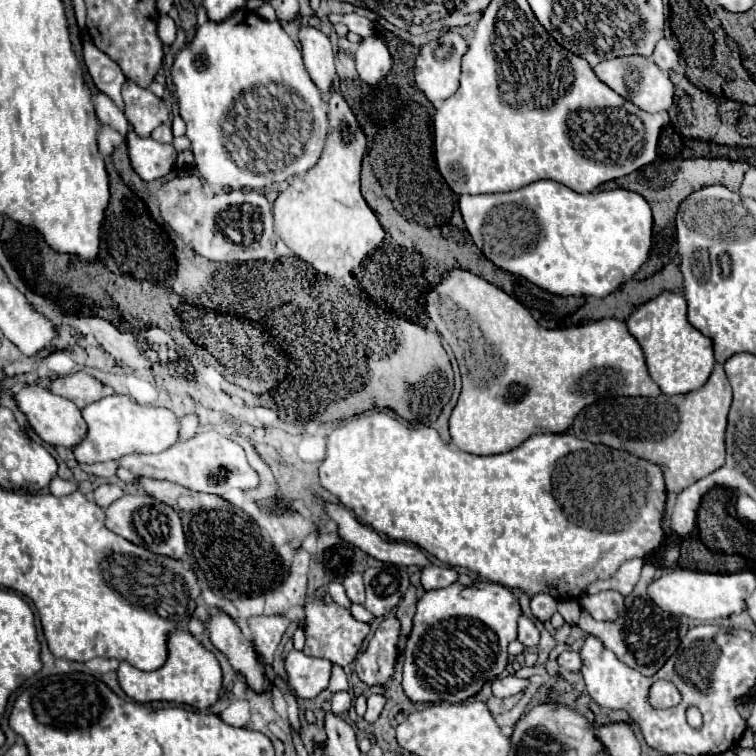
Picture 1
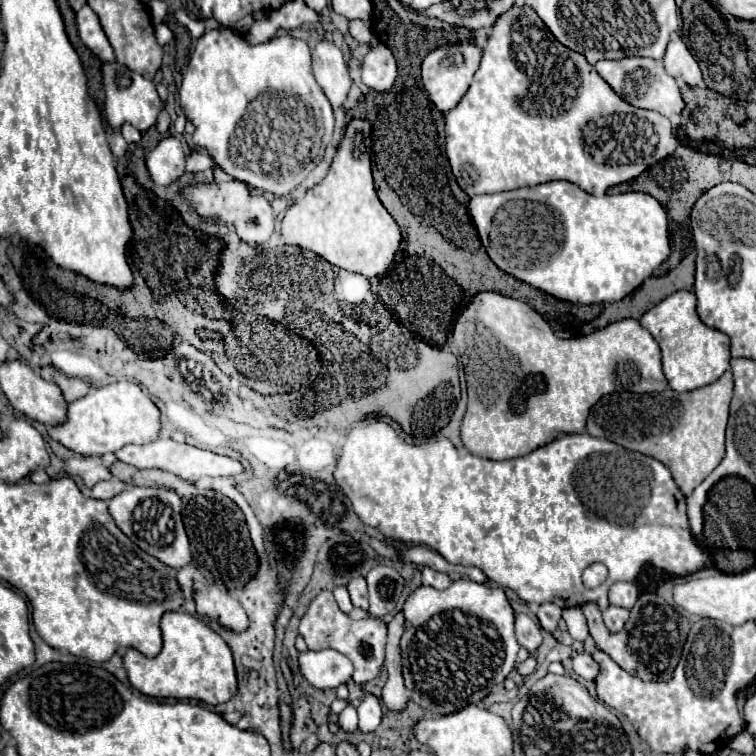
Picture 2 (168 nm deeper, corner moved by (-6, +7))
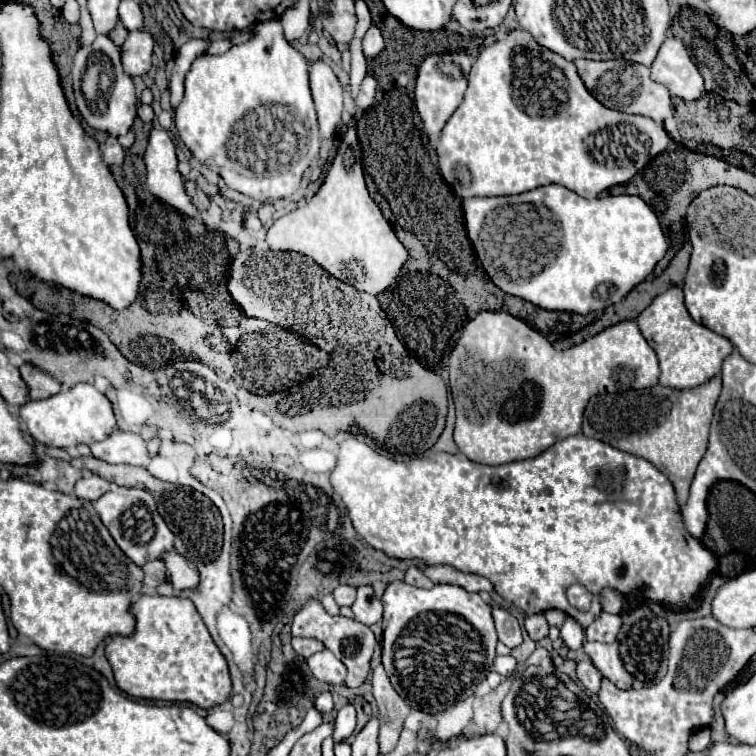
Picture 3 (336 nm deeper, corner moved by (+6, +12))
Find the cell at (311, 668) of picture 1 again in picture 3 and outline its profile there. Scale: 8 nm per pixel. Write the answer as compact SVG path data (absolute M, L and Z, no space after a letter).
M322 650L310 656L308 666L312 668L312 674L322 682L344 684L346 680L346 666L330 650Z

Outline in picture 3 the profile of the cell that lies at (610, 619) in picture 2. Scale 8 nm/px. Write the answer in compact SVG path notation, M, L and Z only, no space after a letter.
M602 612L600 618L596 618L588 628L586 628L586 638L588 640L596 640L596 642L614 642L618 632L620 632L620 626L622 626L622 618L620 616L614 616L614 614L608 614L608 612Z

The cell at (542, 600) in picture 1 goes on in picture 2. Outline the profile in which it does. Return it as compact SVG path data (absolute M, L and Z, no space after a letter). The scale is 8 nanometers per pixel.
M542 603L536 609L536 617L538 617L542 629L552 633L558 627L558 621L562 617L562 609L558 605L554 605L554 603Z

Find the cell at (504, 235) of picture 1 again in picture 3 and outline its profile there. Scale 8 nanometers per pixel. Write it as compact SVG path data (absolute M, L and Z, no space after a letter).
M548 184L518 196L466 198L462 202L466 230L488 278L506 294L522 298L544 310L590 314L604 310L646 280L664 258L668 242L656 214L638 196L606 196L586 200L576 192Z

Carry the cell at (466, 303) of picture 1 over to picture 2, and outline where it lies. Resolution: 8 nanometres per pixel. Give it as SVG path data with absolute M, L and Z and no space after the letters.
M480 291L458 313L452 335L454 345L460 351L468 383L468 409L460 429L462 443L478 457L494 461L512 459L546 445L546 435L554 435L554 431L580 433L586 425L590 407L602 395L614 391L652 393L668 389L660 363L660 347L636 319L614 321L604 329L596 329L582 337L558 339L544 317L540 317L540 313L536 313L528 303L496 291Z

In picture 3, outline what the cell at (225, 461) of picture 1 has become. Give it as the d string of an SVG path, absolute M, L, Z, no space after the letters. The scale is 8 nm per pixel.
M114 432L102 442L90 446L92 456L108 464L130 464L130 466L148 466L150 456L146 442L132 432Z

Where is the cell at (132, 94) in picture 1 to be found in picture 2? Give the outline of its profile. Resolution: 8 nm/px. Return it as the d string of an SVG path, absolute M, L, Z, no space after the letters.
M104 63L102 65L102 81L104 81L104 91L106 91L106 103L104 103L104 113L106 121L112 127L120 127L122 123L132 123L136 129L142 133L152 127L164 109L164 103L150 79L144 79L142 75L130 71L128 67L120 63Z

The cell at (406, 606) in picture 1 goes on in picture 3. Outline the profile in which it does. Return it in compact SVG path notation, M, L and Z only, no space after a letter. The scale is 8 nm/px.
M382 666L374 668L372 692L378 702L378 712L380 712L380 736L378 736L380 754L386 754L394 750L410 708L404 702L404 698L400 698L400 694L392 688Z

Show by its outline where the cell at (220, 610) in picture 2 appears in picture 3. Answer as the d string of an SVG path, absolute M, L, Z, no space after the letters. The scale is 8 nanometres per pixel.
M174 548L164 552L160 560L166 566L166 580L172 584L176 592L182 588L194 588L198 584L198 570L184 556L180 556Z

